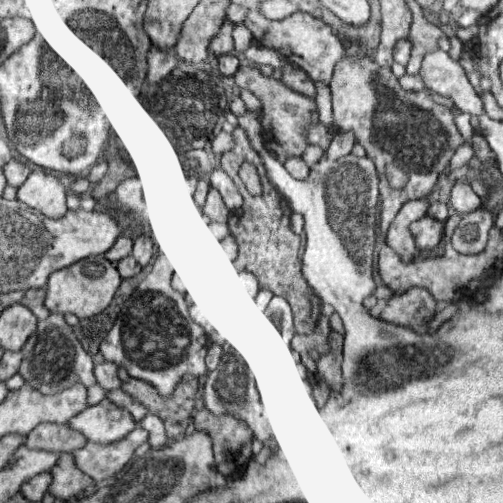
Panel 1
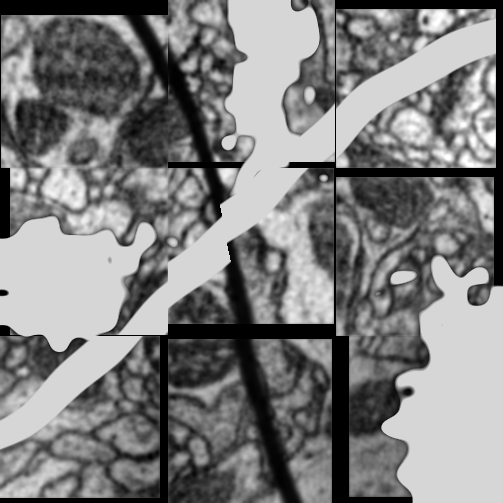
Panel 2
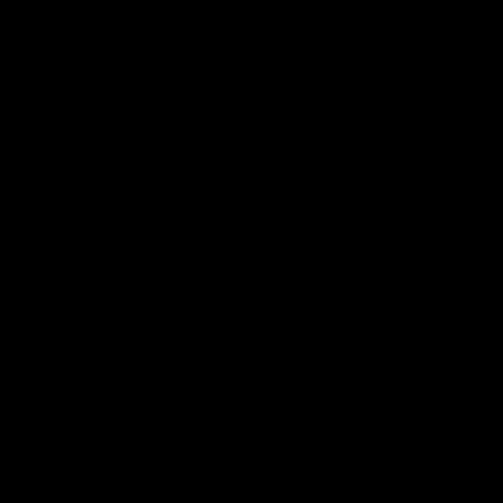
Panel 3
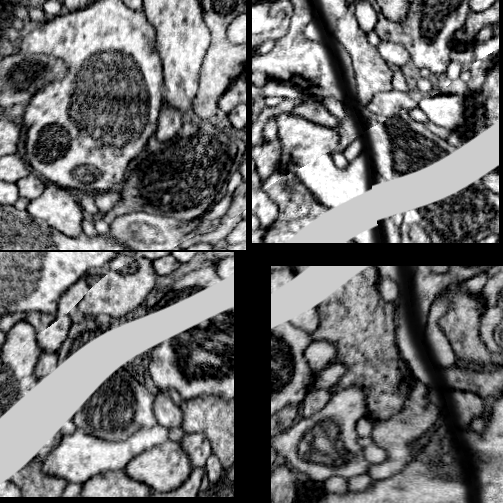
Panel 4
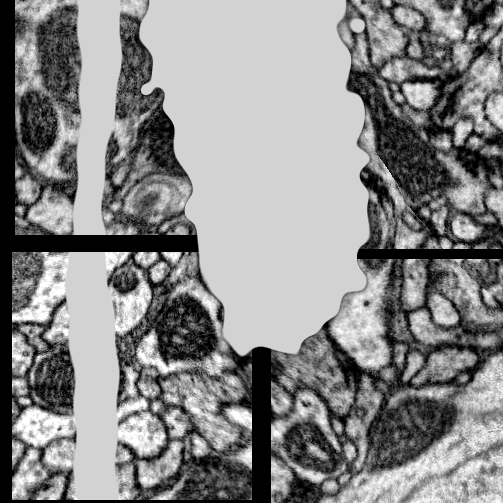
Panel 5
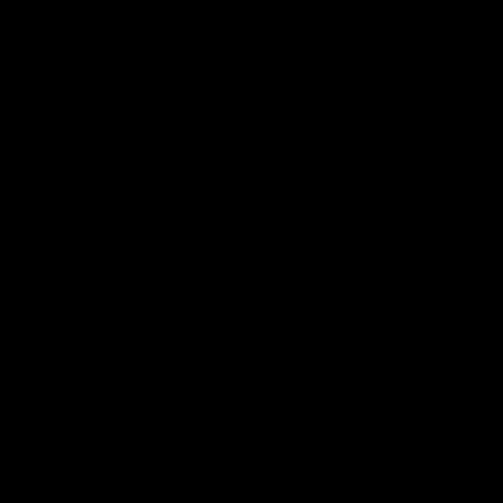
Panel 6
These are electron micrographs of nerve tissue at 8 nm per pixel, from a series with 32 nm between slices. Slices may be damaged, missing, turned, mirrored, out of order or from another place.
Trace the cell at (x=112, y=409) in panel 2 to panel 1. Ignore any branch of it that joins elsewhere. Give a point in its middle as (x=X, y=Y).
(x=22, y=411)

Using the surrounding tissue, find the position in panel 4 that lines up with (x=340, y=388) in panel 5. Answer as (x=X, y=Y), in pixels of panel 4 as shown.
(x=388, y=393)

